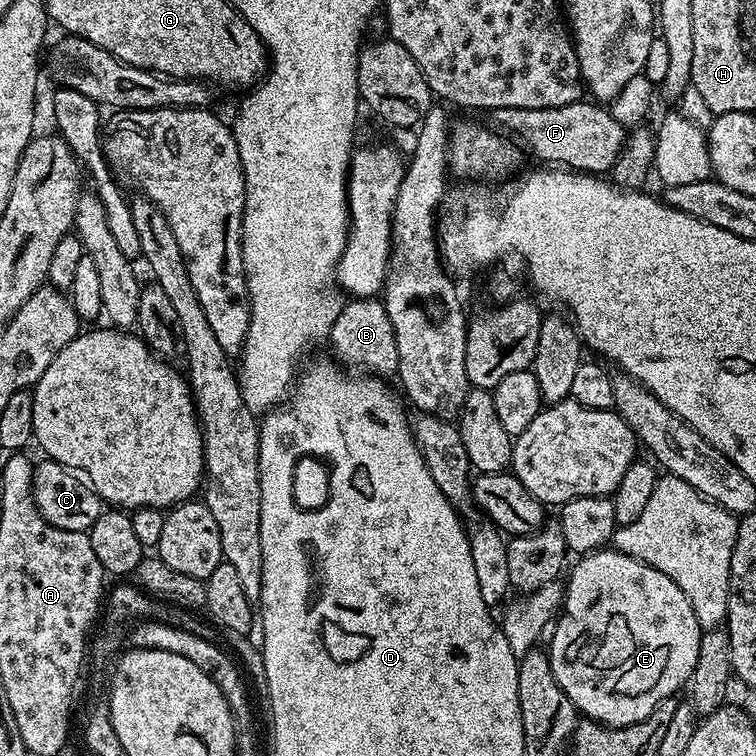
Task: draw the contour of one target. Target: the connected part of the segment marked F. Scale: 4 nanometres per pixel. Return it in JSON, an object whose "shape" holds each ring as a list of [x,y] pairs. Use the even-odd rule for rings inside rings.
{"shape":[[[596,102],[584,103],[557,108],[494,108],[487,113],[486,120],[493,129],[515,138],[530,150],[532,147],[540,160],[553,160],[556,163],[553,165],[585,174],[611,173],[614,162],[624,149],[626,130],[614,122],[607,107]]]}

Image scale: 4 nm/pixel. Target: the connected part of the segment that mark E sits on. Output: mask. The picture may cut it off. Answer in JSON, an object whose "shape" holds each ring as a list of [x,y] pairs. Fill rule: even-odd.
{"shape":[[[601,550],[590,552],[579,557],[580,560],[571,568],[566,576],[566,587],[564,589],[564,603],[558,613],[552,632],[552,645],[546,648],[548,661],[554,670],[554,678],[558,686],[570,698],[570,702],[576,708],[581,717],[594,720],[598,724],[605,724],[608,728],[625,728],[631,724],[642,722],[649,714],[654,711],[663,700],[671,700],[677,694],[680,687],[682,689],[692,678],[692,671],[698,662],[699,640],[702,633],[698,618],[694,614],[694,606],[690,606],[690,598],[678,590],[678,582],[670,582],[662,570],[654,570],[646,566],[640,560],[630,558],[626,554],[615,550]]]}

